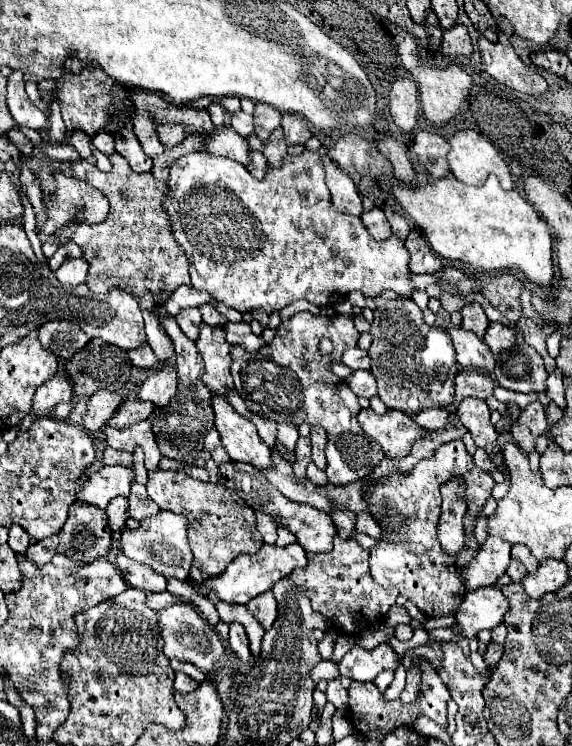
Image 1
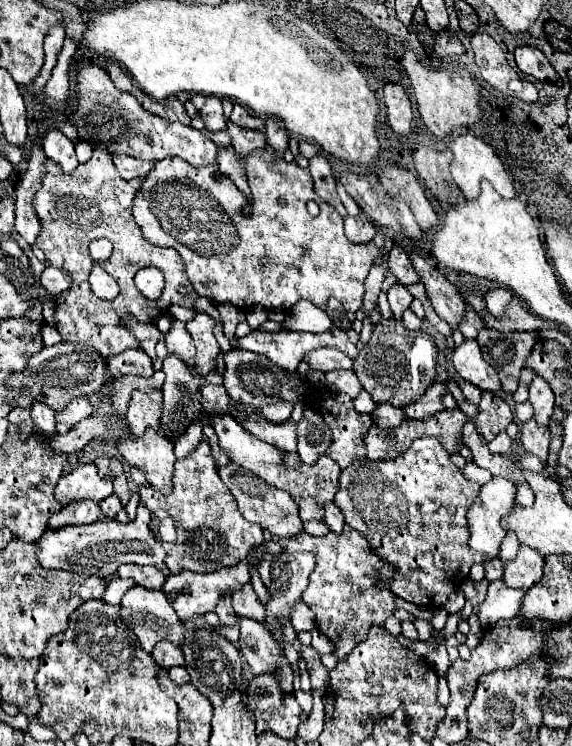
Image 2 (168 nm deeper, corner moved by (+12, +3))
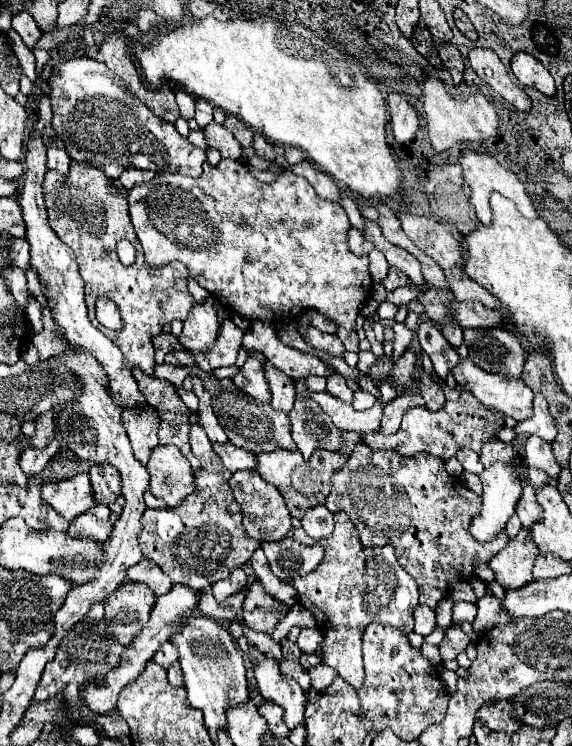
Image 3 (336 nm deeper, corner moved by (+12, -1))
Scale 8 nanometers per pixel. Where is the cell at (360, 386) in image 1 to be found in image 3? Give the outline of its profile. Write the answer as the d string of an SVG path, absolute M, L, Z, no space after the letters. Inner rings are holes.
M330 374L330 376L328 376L326 392L330 392L330 394L336 396L336 398L340 398L344 404L352 404L352 394L354 394L354 392L346 386L344 376L340 376L340 374Z

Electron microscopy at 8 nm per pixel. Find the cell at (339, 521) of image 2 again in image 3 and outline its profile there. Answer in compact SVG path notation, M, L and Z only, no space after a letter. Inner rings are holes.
M314 506L314 508L310 508L300 522L302 522L304 532L306 532L310 538L314 538L314 540L326 538L326 536L330 536L332 530L334 530L332 512L330 512L326 506Z

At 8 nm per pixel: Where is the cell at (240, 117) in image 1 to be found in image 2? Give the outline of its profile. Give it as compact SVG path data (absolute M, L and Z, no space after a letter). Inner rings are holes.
M208 98L204 108L200 110L200 116L204 118L206 122L206 128L210 132L220 132L224 130L224 124L228 122L228 118L224 116L224 110L222 110L222 100L220 98Z

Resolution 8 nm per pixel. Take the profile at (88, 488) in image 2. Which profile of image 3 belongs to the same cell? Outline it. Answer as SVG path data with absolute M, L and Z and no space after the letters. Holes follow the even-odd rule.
M78 474L70 480L48 482L42 486L42 500L54 508L62 518L72 522L96 504L88 474Z

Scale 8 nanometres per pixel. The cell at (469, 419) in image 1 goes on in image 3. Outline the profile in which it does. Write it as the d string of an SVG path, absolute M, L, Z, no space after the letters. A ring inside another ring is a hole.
M524 480L524 492L522 492L522 502L516 506L516 514L522 522L522 526L528 530L532 528L532 524L540 522L544 516L542 516L542 508L540 504L536 502L536 496L534 496L534 486L528 484Z

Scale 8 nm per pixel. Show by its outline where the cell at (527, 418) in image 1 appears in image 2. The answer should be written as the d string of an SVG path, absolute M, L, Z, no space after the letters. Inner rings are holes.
M534 418L520 424L520 442L526 452L536 454L542 462L546 462L548 442L550 442L550 432L546 426L540 426Z

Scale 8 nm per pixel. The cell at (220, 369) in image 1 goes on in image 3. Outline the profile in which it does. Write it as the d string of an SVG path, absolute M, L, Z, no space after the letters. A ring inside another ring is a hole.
M206 300L202 304L196 304L196 308L192 308L188 318L184 320L184 328L178 340L192 354L202 354L208 352L208 348L214 344L218 328L220 322L214 302Z

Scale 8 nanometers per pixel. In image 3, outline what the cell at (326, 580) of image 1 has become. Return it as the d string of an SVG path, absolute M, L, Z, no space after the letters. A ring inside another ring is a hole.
M336 512L334 524L332 536L320 542L315 542L302 528L293 530L294 540L304 545L322 544L326 556L314 572L302 578L298 576L296 580L290 580L290 584L298 592L298 602L314 614L318 628L326 636L322 662L332 666L352 688L360 688L364 684L362 634L366 626L380 622L396 626L406 634L412 632L412 612L418 604L418 586L398 564L392 546L362 546L358 530L346 512Z

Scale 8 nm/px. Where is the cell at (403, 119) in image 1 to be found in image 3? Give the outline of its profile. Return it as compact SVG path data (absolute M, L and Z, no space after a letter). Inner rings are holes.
M400 94L388 96L388 110L390 110L390 124L396 142L400 144L410 142L414 138L414 132L418 130L416 110Z

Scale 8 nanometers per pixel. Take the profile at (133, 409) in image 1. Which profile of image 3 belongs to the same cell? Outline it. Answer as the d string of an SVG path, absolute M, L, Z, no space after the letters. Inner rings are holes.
M52 440L44 450L42 448L24 448L20 452L20 468L24 474L32 476L32 474L38 474L46 468L48 460L56 454L60 442L58 440Z

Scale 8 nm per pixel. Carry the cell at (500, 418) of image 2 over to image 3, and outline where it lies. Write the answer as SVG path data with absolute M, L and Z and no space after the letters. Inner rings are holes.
M462 390L460 398L456 402L446 402L444 408L430 412L426 408L408 408L402 426L396 434L386 436L386 434L368 434L366 444L372 450L396 450L402 456L414 456L418 452L430 452L432 456L438 456L442 460L448 460L456 456L460 448L472 448L474 452L480 452L480 448L492 440L492 434L498 432L504 426L504 414L502 412L492 412L480 404L472 392Z

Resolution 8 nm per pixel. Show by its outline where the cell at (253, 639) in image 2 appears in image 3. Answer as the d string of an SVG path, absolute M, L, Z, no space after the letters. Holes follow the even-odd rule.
M252 646L250 652L258 658L256 682L264 700L284 708L284 724L288 724L290 730L294 730L296 726L304 726L304 708L308 696L304 694L300 684L292 678L282 678L278 670L278 662L274 658L262 656Z

